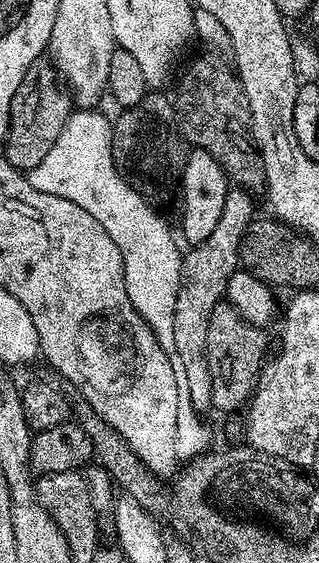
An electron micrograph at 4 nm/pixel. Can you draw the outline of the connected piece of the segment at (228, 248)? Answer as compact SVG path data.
M229 191L226 203L222 203L222 215L214 231L202 239L200 245L191 246L183 254L184 262L180 272L178 303L174 303L174 347L178 347L178 359L186 370L186 383L190 386L190 397L194 407L208 411L211 405L212 384L210 383L210 363L208 362L208 332L210 315L219 301L225 300L230 279L240 265L240 244L246 227L252 224L253 194L248 191Z

